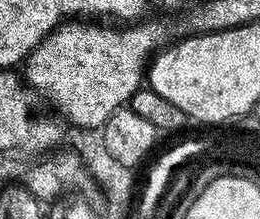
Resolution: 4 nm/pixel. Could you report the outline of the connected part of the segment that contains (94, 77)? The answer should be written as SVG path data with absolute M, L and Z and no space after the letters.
M64 21L44 36L22 63L22 77L64 123L72 122L87 130L94 126L101 128L115 110L130 103L131 97L144 85L149 59L172 41L171 30L165 23L147 21L130 24Z

